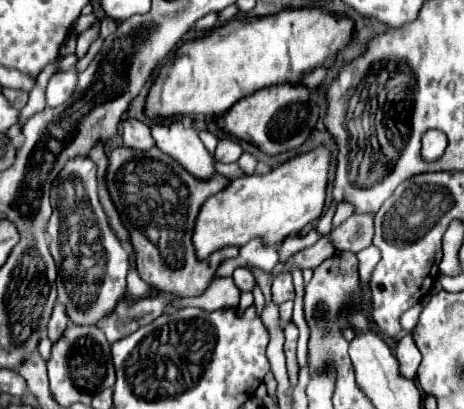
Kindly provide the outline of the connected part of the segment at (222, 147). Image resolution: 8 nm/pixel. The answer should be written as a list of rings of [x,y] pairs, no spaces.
[[[224,137],[224,139],[218,141],[214,159],[216,159],[218,163],[236,163],[240,155],[242,155],[242,147],[240,147],[240,143],[238,143],[236,139]]]

